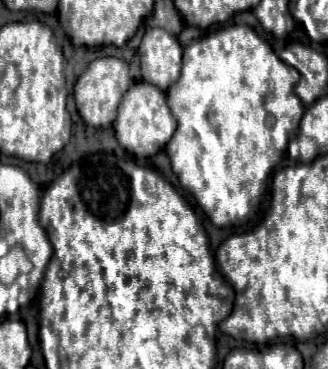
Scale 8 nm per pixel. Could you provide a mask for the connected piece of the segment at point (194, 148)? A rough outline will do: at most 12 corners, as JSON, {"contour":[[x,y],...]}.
{"contour":[[246,24],[184,48],[172,170],[248,220],[304,114]]}

